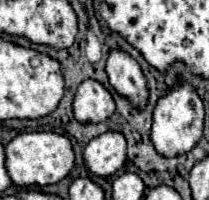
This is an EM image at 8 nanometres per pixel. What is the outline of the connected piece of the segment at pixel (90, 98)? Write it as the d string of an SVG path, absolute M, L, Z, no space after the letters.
M87 79L79 85L73 99L73 113L79 123L101 123L115 111L111 93L95 79Z

